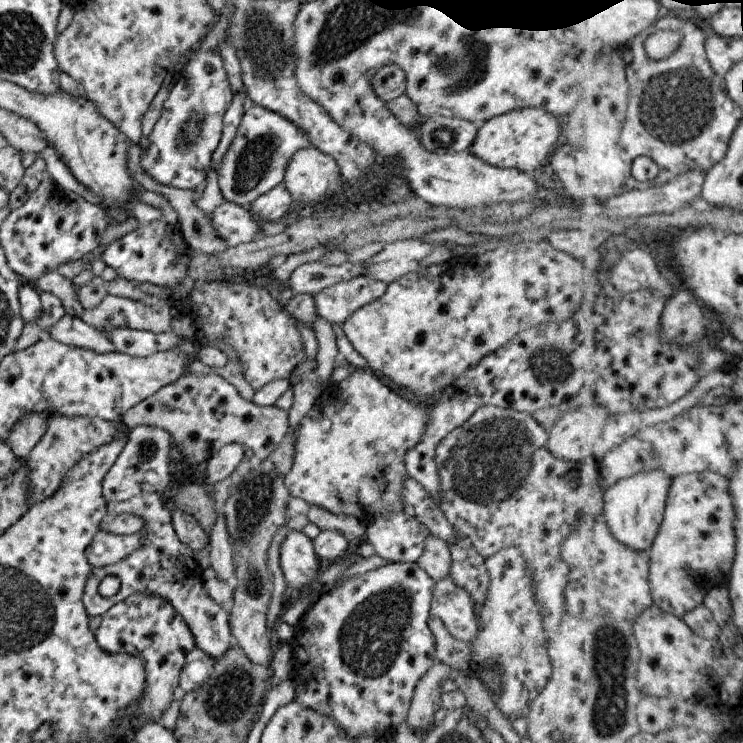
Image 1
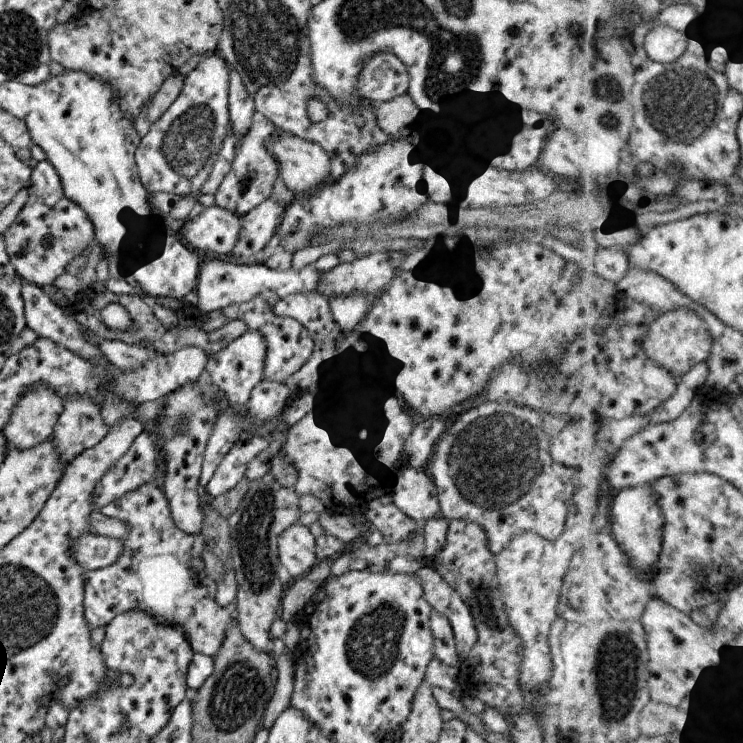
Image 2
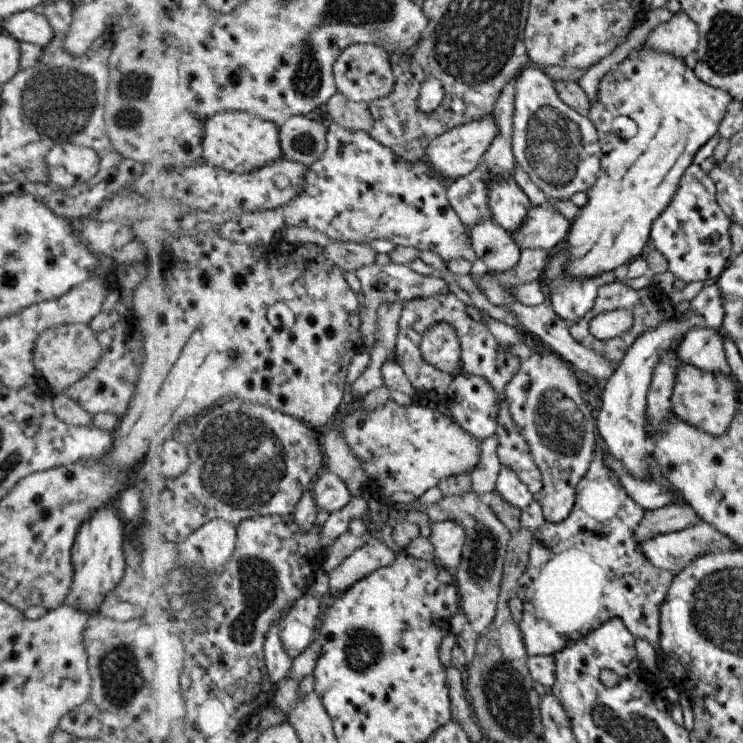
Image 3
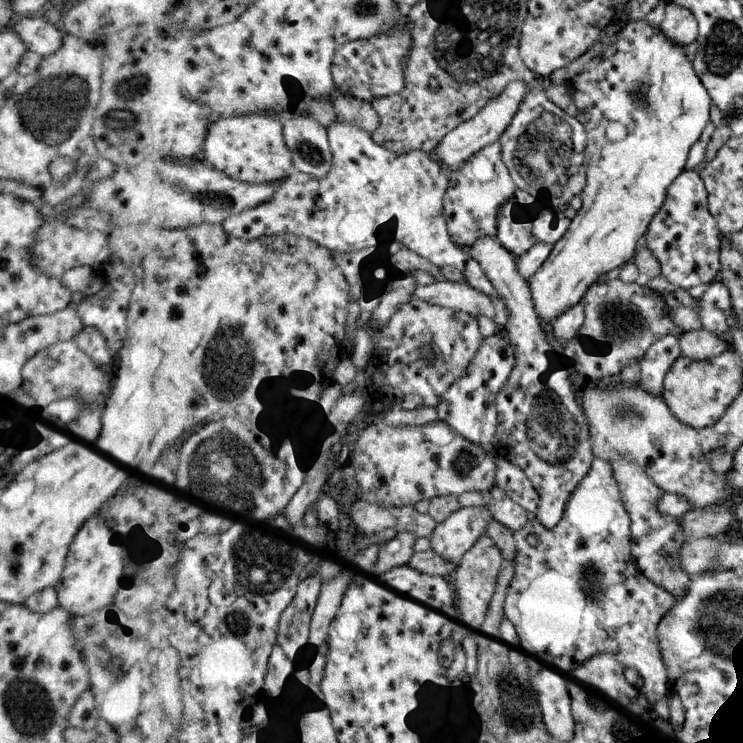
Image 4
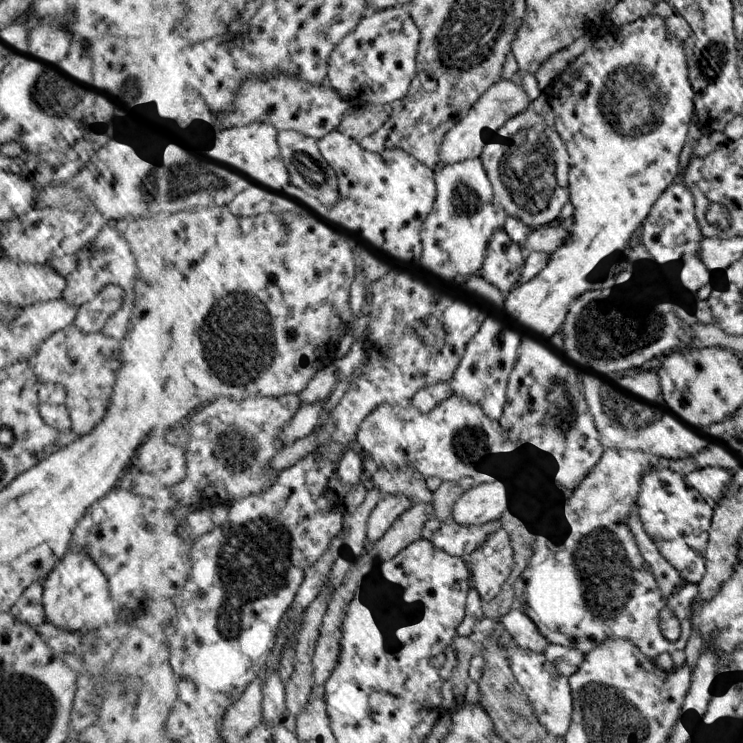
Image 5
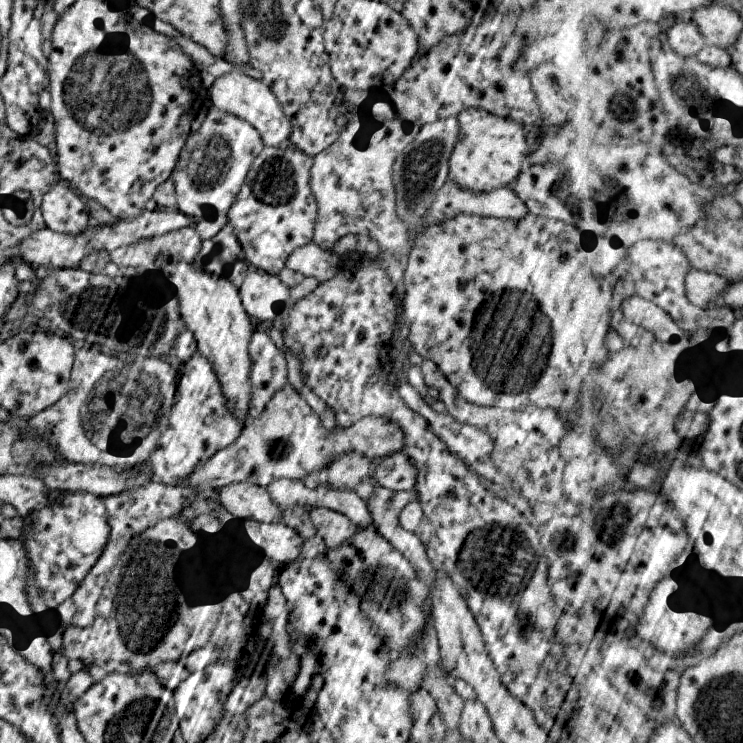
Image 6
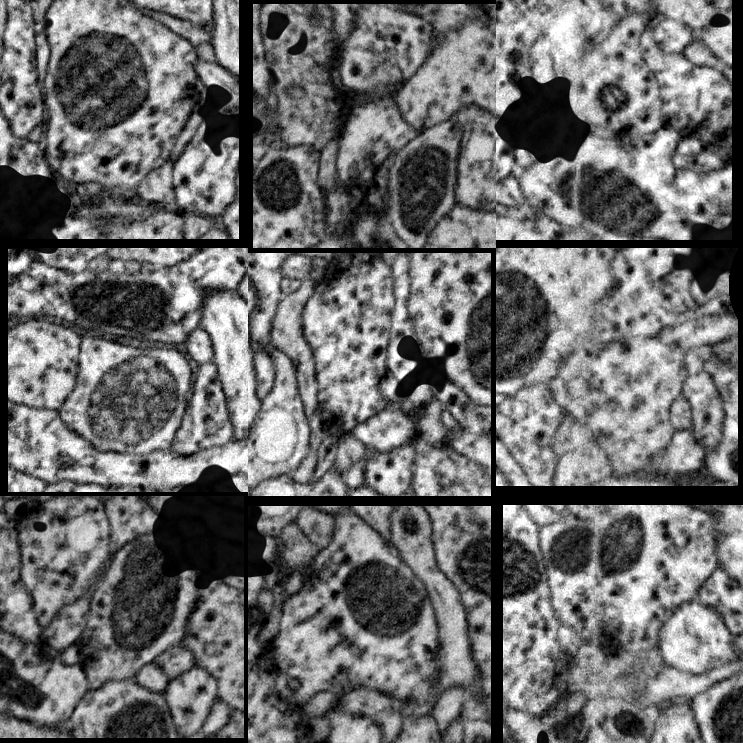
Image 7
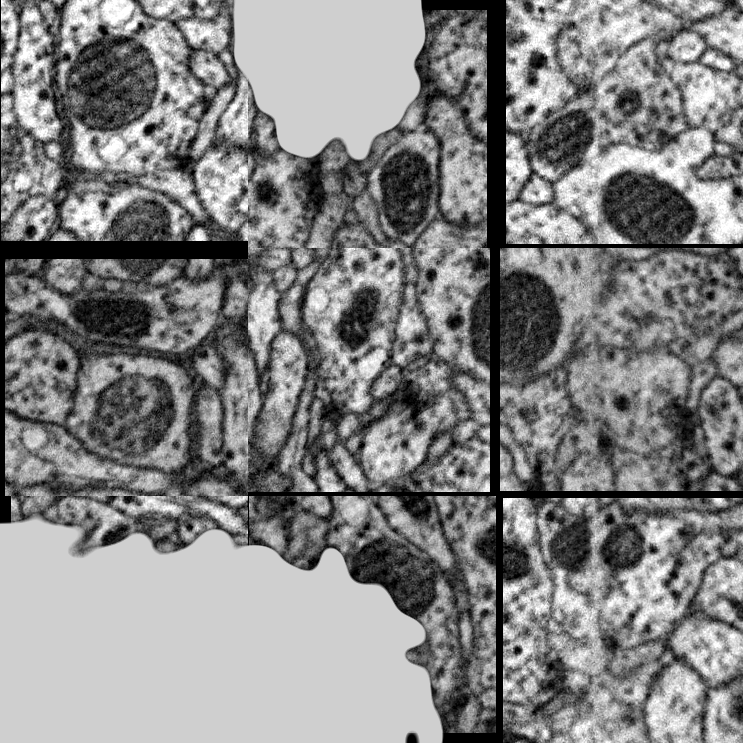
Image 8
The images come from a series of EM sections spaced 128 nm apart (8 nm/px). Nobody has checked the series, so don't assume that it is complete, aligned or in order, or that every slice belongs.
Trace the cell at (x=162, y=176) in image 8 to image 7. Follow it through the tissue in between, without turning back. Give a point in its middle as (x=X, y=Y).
(x=156, y=187)

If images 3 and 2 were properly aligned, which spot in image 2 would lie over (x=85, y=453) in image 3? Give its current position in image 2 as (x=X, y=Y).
(x=657, y=453)

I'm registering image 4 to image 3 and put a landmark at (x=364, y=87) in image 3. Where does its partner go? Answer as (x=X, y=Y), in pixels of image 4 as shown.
(x=362, y=90)

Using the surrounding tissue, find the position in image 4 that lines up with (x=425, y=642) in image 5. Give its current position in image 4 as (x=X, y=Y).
(x=424, y=643)

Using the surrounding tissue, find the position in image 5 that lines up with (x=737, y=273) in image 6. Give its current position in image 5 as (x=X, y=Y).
(x=10, y=264)

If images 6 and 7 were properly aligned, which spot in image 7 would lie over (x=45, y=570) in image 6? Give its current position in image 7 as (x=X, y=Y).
(x=40, y=565)

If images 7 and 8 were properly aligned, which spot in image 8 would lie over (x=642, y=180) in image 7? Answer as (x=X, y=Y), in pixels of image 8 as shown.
(x=664, y=183)

